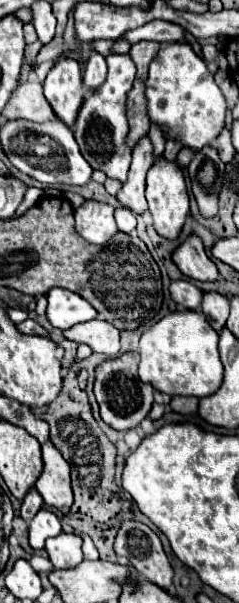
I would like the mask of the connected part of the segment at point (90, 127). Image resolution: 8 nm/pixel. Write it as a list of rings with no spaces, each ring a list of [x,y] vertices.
[[[111,54],[107,56],[107,66],[109,72],[105,84],[97,88],[97,92],[87,94],[73,132],[83,158],[93,170],[101,170],[107,178],[125,182],[131,164],[131,152],[125,144],[125,132],[129,132],[129,128],[125,128],[125,96],[135,80],[135,64],[129,60],[129,54]]]

